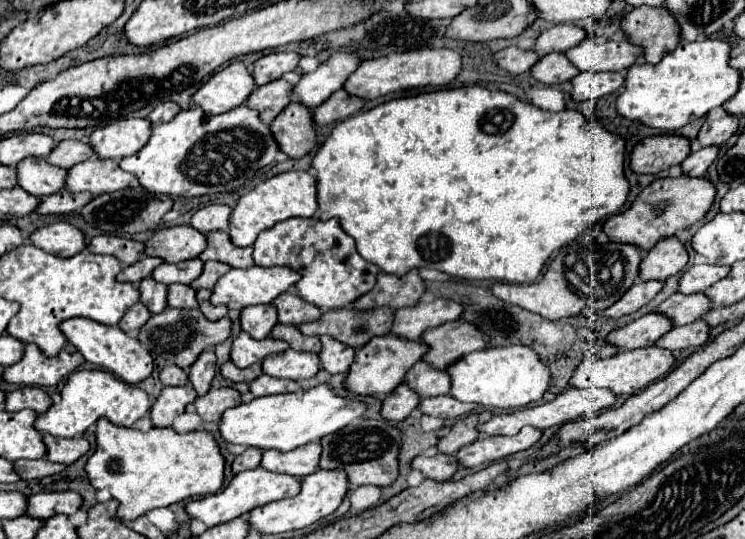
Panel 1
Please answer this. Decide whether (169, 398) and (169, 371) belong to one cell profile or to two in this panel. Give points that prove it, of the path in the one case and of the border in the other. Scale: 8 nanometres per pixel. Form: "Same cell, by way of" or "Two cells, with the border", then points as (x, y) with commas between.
Two cells, with the border (164, 387), (167, 387), (169, 384), (175, 385), (189, 383)

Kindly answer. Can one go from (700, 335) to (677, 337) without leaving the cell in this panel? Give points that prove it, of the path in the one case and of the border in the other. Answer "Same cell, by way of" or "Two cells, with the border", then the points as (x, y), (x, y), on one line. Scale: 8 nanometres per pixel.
Same cell, by way of (701, 338), (692, 338)

